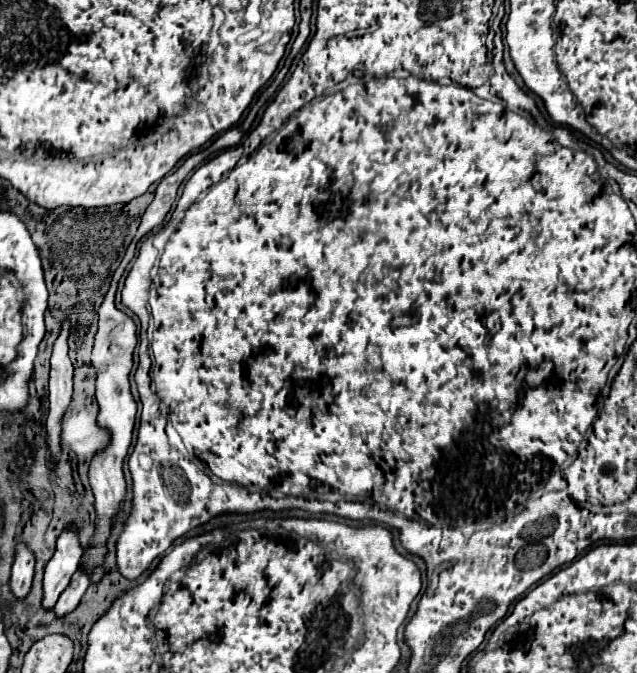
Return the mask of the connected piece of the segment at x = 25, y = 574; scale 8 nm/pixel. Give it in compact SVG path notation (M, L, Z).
M19 544L19 552L15 556L13 574L11 574L11 582L9 582L11 592L17 600L23 600L31 590L33 566L35 566L35 558L31 556L31 550L25 544Z

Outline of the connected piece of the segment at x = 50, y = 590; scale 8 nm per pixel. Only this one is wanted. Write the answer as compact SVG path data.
M67 526L57 540L57 550L45 568L43 578L43 600L41 606L45 610L53 610L59 594L67 588L73 572L79 568L79 556L83 556L83 548L77 540L77 530Z

